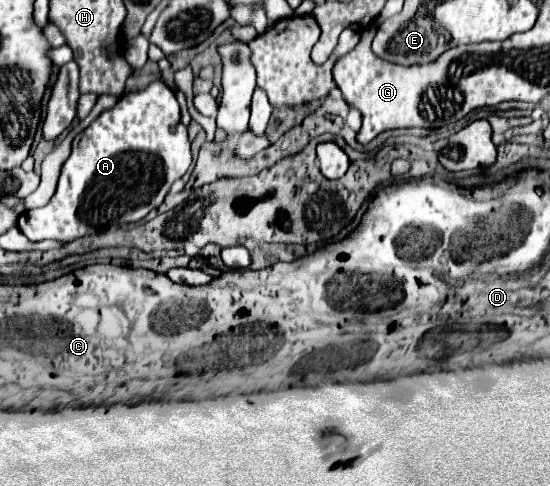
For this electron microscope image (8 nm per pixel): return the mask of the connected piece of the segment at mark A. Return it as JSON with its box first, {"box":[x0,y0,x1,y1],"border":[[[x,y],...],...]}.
{"box":[19,82,191,242],"border":[[[153,82],[143,92],[123,94],[113,108],[99,114],[99,118],[95,118],[91,126],[77,136],[71,148],[71,156],[63,164],[55,196],[47,206],[23,212],[19,216],[19,228],[33,242],[49,238],[71,242],[81,236],[103,232],[109,226],[139,222],[149,214],[149,210],[157,208],[163,202],[171,184],[181,178],[189,166],[191,142],[187,138],[187,128],[181,124],[175,94],[165,84]]]}

